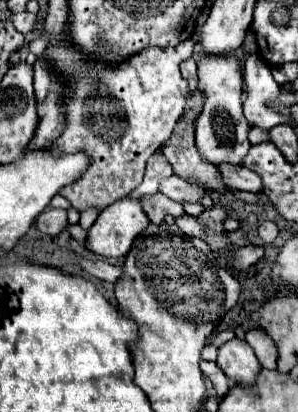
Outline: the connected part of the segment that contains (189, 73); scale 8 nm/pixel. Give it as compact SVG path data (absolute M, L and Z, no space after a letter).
M193 57L181 63L181 75L189 83L189 93L187 95L191 95L191 91L197 91L197 63L195 63Z

